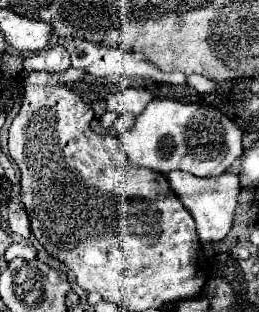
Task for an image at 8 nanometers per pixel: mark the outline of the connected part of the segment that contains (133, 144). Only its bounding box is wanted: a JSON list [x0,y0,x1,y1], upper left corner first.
[121,98,243,176]

